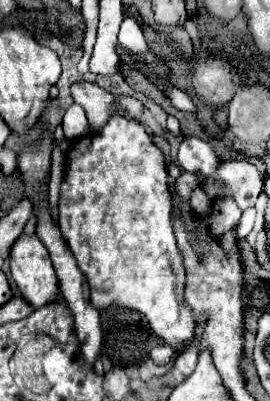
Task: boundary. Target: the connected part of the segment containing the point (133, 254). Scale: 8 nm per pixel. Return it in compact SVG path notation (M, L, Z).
M112 117L102 133L92 133L72 143L68 169L60 189L60 231L66 237L80 271L88 279L90 301L100 313L112 307L140 311L164 343L172 349L180 349L192 341L196 319L192 307L184 301L186 273L172 227L172 195L166 179L164 155L152 143L144 125L132 119Z

